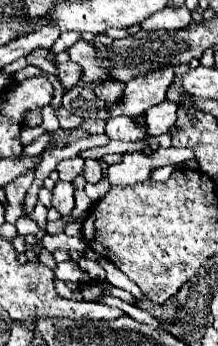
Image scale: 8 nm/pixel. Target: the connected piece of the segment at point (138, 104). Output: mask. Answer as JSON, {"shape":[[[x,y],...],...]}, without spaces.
{"shape":[[[165,66],[165,70],[155,70],[147,76],[139,76],[127,82],[125,96],[119,104],[111,106],[111,116],[127,114],[127,116],[141,116],[151,106],[165,100],[165,92],[175,78],[173,66]]]}

